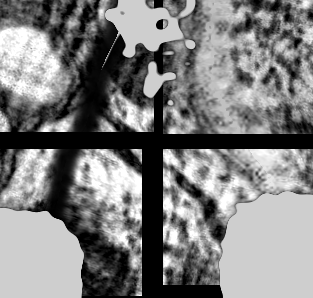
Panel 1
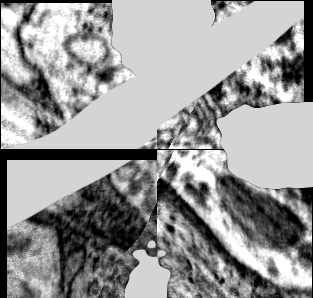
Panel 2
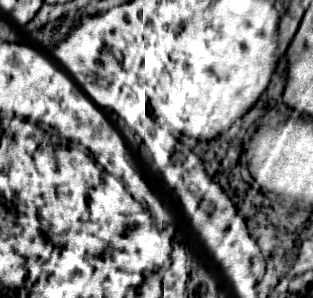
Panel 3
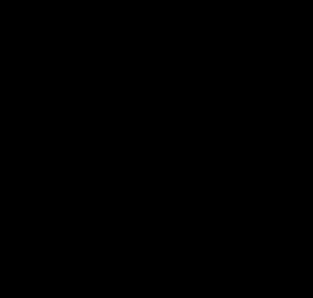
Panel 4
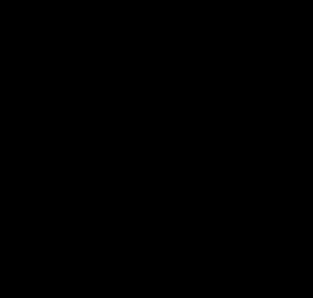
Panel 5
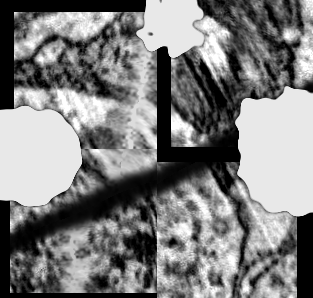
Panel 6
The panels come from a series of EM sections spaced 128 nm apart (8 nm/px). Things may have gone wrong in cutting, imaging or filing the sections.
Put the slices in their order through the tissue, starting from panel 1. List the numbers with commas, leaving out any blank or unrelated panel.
1, 3, 6, 2

